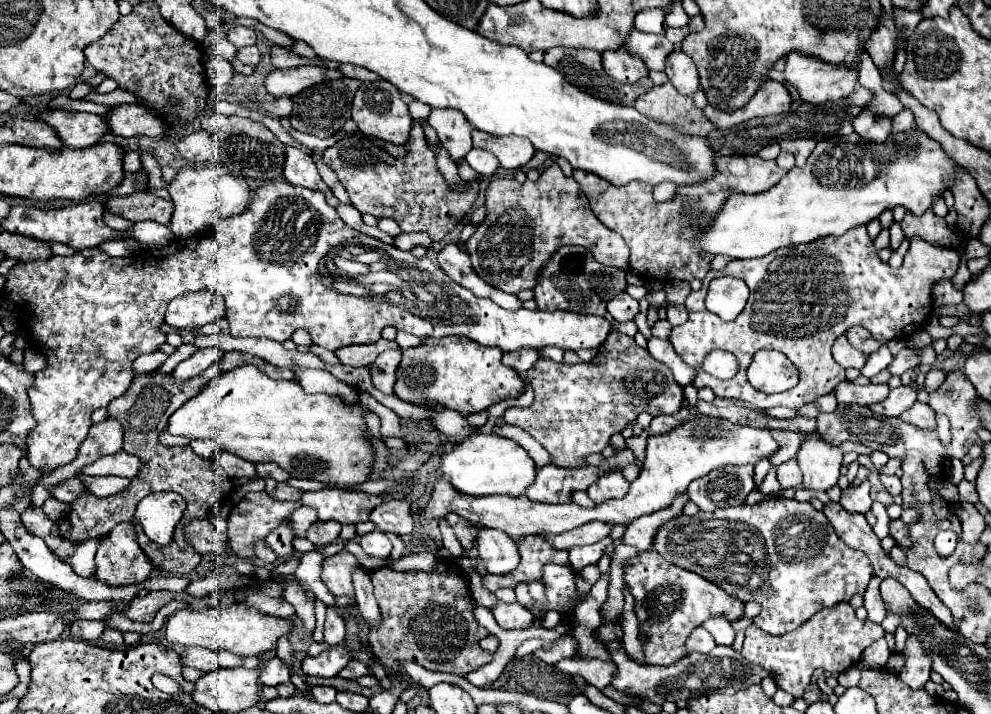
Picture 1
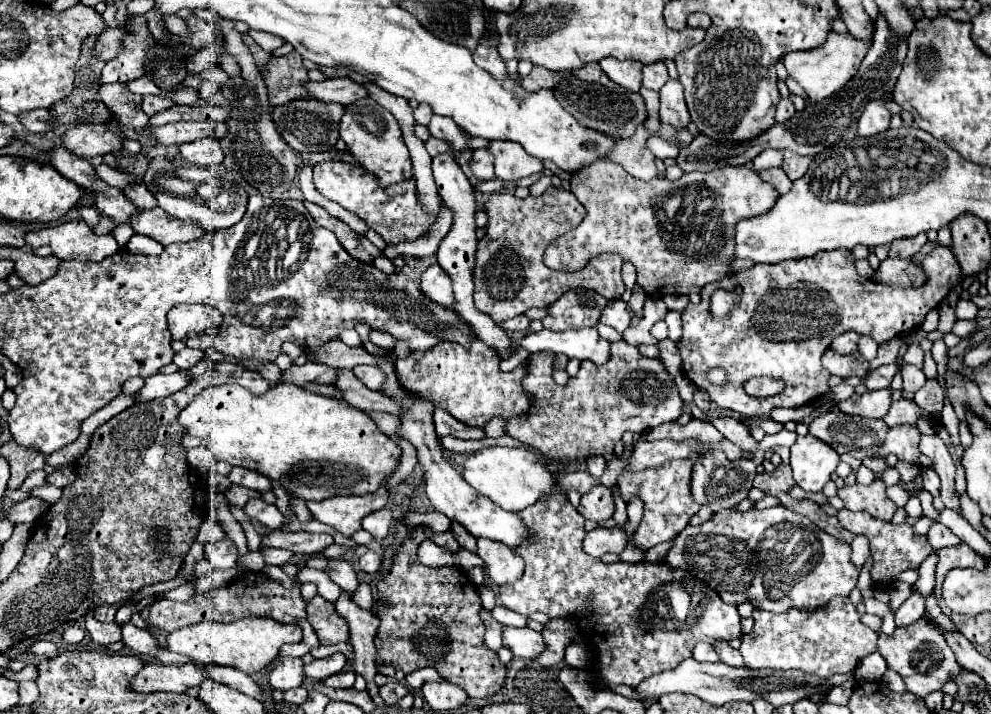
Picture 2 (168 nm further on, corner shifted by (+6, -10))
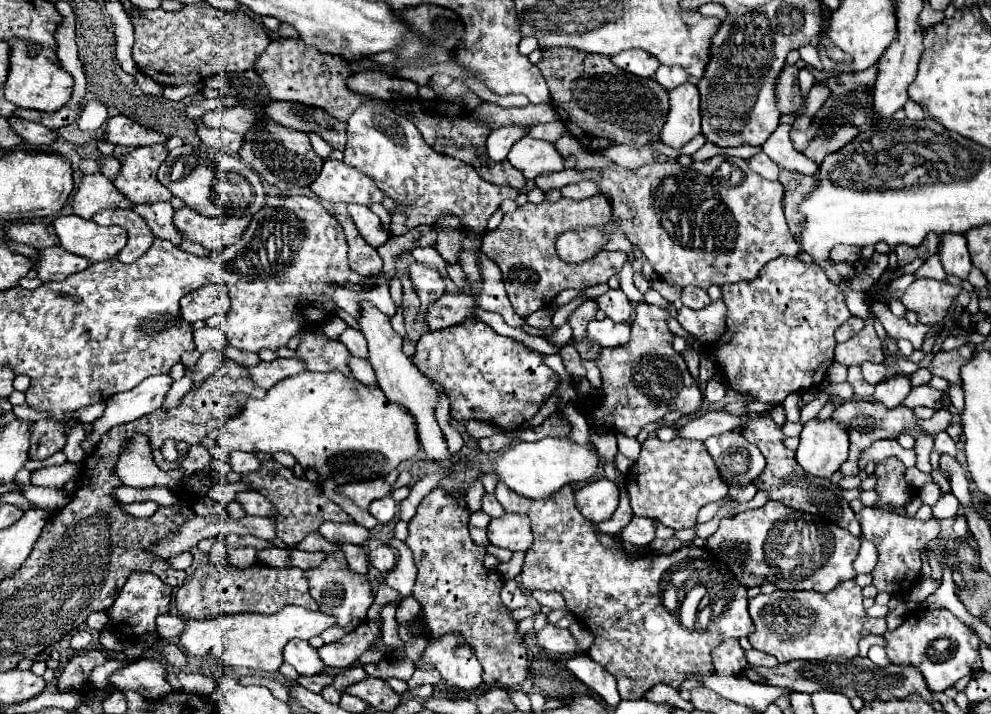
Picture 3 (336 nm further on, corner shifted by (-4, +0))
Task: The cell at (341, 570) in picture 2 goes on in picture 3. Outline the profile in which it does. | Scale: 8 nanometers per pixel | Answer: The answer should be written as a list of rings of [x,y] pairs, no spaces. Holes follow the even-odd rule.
[[[289,549],[289,563],[293,567],[307,569],[307,567],[319,565],[321,561],[323,561],[321,553],[305,553],[305,551],[299,551],[299,549]]]

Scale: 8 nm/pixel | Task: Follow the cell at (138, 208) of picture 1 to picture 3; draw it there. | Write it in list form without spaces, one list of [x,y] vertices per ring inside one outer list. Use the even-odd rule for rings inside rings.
[[[189,207],[175,211],[175,225],[179,225],[183,237],[201,243],[209,251],[221,251],[227,245],[235,245],[249,223],[251,217],[203,217]]]

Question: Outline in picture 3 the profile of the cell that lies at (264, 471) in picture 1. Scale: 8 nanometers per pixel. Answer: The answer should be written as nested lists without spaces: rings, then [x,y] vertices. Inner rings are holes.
[[[233,451],[233,453],[231,453],[231,459],[229,459],[229,465],[231,465],[231,469],[233,469],[235,473],[239,473],[239,475],[247,475],[247,473],[259,471],[261,461],[259,461],[253,453]]]

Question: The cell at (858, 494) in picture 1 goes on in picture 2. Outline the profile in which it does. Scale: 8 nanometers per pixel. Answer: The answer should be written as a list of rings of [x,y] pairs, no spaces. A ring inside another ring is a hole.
[[[849,509],[837,511],[837,519],[851,533],[863,533],[869,537],[869,545],[871,545],[873,561],[875,561],[873,569],[871,569],[871,577],[873,577],[875,585],[881,585],[881,587],[891,585],[895,581],[897,573],[901,573],[905,569],[917,569],[921,565],[921,561],[933,553],[931,545],[927,543],[927,537],[913,533],[911,525],[907,525],[907,523],[895,525],[891,522],[873,519],[865,511],[849,511]]]

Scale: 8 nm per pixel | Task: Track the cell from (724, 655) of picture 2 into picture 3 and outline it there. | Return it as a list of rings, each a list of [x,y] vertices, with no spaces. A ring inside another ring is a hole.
[[[755,649],[747,651],[747,661],[749,661],[749,665],[755,665],[755,667],[775,667],[775,665],[779,665],[779,661],[775,657],[761,653],[761,651],[755,651]]]

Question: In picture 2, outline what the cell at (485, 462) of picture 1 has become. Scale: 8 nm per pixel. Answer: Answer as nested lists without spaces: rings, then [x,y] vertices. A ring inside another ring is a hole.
[[[487,447],[471,453],[463,463],[463,479],[475,489],[477,495],[491,499],[505,511],[523,511],[541,499],[541,491],[549,491],[553,473],[545,469],[545,457],[531,449]]]

